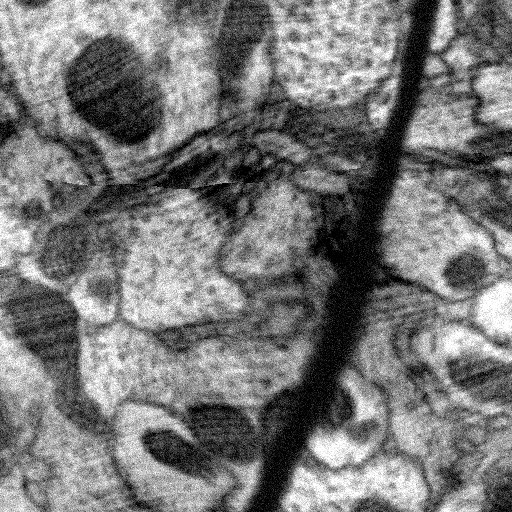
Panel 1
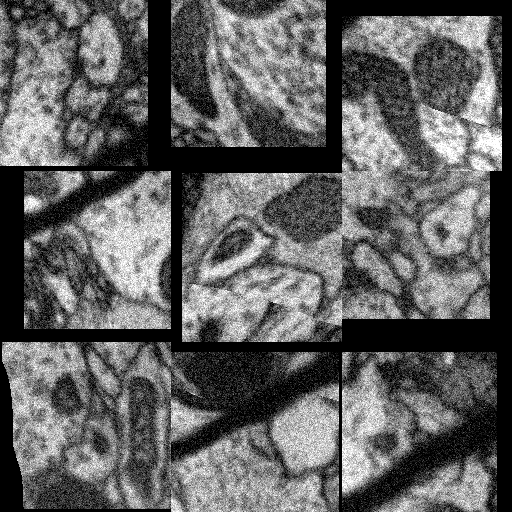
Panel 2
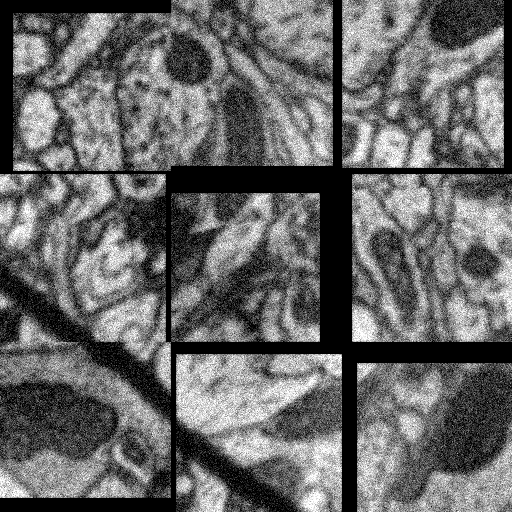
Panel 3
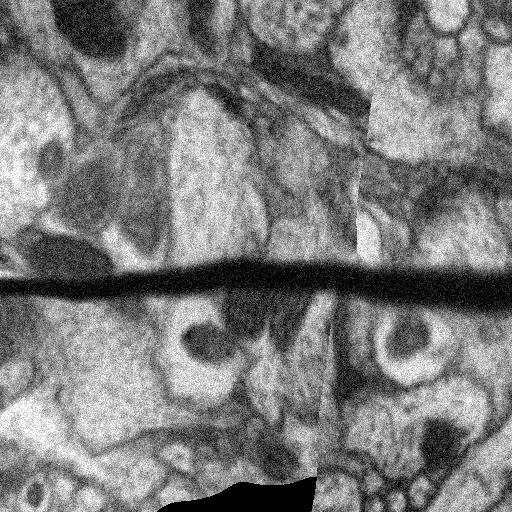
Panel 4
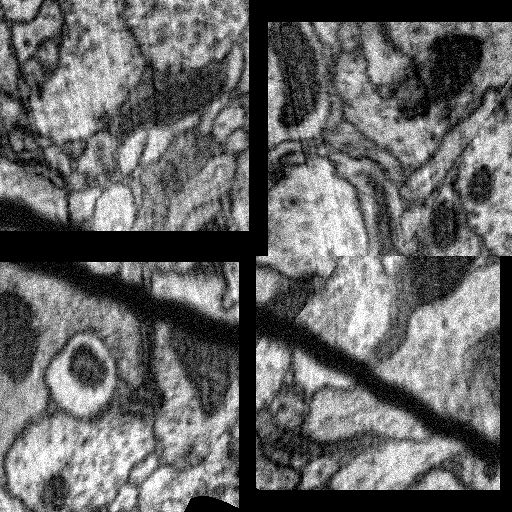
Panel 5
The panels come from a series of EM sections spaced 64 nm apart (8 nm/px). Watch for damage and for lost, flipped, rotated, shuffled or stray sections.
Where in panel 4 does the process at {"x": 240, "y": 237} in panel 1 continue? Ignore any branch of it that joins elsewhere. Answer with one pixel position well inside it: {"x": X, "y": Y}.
{"x": 301, "y": 152}

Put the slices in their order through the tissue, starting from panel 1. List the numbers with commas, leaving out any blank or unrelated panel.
1, 4, 5, 2, 3

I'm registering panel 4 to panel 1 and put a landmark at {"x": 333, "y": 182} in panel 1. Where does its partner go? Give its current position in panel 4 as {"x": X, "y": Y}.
{"x": 349, "y": 137}

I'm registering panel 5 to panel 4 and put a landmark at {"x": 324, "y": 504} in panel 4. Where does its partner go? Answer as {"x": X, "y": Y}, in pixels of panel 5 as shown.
{"x": 180, "y": 494}

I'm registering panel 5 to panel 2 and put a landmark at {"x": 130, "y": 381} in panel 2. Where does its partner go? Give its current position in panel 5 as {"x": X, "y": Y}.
{"x": 389, "y": 174}

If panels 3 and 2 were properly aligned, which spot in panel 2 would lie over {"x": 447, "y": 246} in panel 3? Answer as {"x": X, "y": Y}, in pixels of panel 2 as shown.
{"x": 90, "y": 386}

